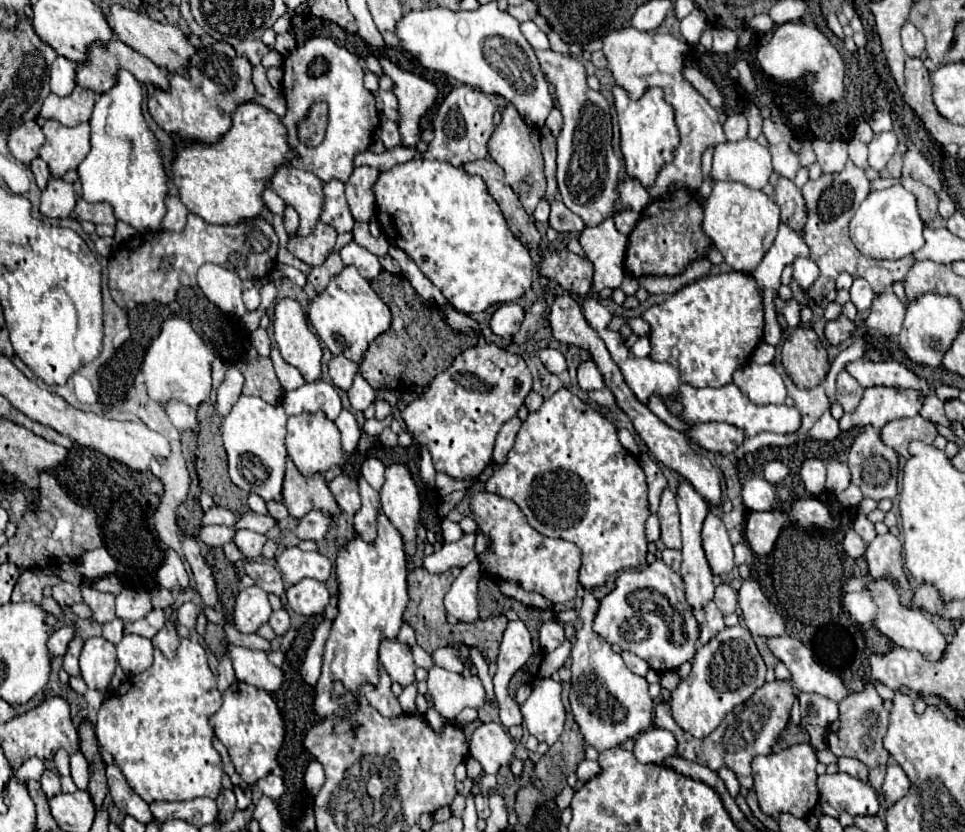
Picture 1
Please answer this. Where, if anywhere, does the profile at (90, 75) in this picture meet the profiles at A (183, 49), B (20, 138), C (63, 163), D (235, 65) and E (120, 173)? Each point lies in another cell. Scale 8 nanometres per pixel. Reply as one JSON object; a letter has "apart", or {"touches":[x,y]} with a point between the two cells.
{"A":{"touches":[136,50]},"B":"apart","C":"apart","D":{"touches":[163,88]},"E":{"touches":[115,78]}}

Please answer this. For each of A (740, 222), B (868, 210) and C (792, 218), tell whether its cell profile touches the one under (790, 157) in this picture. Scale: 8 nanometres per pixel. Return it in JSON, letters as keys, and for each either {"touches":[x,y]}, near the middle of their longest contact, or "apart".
{"A":"apart","B":"apart","C":{"touches":[787,178]}}

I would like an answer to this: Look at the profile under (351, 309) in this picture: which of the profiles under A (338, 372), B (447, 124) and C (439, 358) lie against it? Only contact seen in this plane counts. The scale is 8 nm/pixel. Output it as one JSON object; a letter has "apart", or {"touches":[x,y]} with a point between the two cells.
{"A":{"touches":[347,358]},"B":"apart","C":{"touches":[390,320]}}

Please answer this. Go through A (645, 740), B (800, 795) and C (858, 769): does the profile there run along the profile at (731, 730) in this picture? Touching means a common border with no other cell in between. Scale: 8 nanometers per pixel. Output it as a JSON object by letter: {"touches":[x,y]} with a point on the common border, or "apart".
{"A":{"touches":[669,732]},"B":{"touches":[751,767]},"C":"apart"}

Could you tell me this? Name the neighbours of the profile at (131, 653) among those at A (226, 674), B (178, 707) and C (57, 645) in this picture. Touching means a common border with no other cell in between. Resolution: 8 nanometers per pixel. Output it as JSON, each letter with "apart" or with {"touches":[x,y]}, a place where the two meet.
{"A":"apart","B":{"touches":[147,667]},"C":"apart"}

